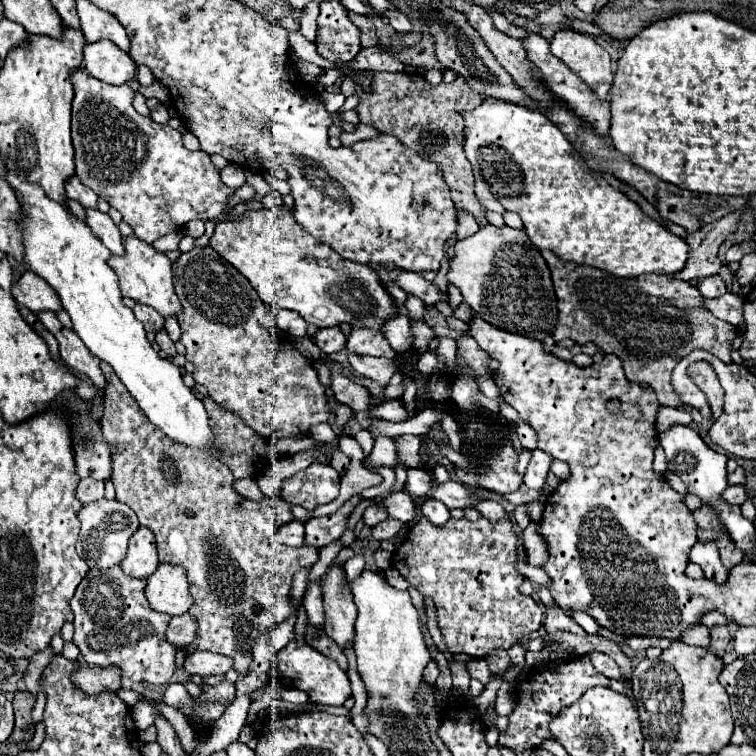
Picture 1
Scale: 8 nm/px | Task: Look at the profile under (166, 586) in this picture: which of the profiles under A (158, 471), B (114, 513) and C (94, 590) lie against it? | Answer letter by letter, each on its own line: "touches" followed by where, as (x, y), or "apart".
A: touches (186, 579)
B: apart
C: touches (149, 603)

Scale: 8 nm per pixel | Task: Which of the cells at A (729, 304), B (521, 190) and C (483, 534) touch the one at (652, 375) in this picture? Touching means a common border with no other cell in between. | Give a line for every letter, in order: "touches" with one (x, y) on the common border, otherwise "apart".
A: touches (717, 316)
B: touches (602, 268)
C: apart

